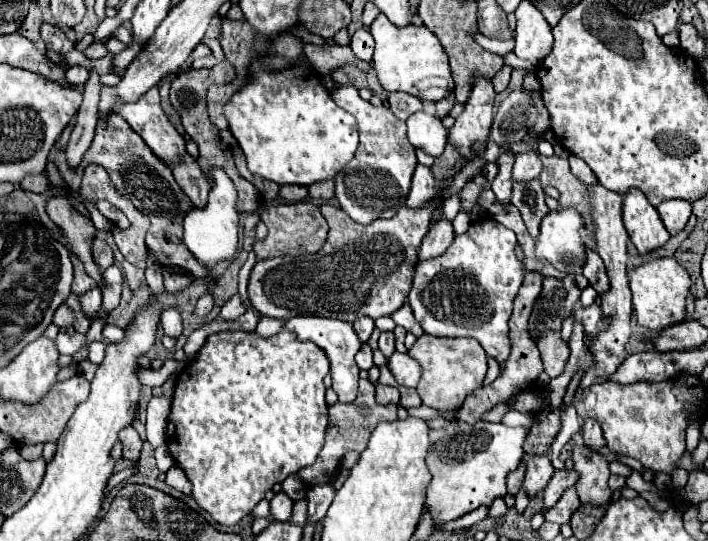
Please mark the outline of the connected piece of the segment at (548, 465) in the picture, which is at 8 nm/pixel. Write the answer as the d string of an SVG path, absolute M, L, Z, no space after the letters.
M526 454L524 456L524 466L526 466L526 480L524 480L524 490L528 496L534 496L544 490L548 480L554 474L554 466L548 454Z

